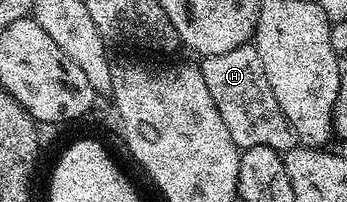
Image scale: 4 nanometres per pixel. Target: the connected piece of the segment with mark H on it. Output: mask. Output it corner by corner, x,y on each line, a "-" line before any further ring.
253,44
231,48
231,52
219,52
219,56
202,57
199,67
215,108
231,132
231,140
241,150
266,146
284,152
298,145
293,129
287,124
287,116
283,116
279,108
279,100
275,100
275,92
271,92
271,84
267,84
263,60
259,60
259,52

